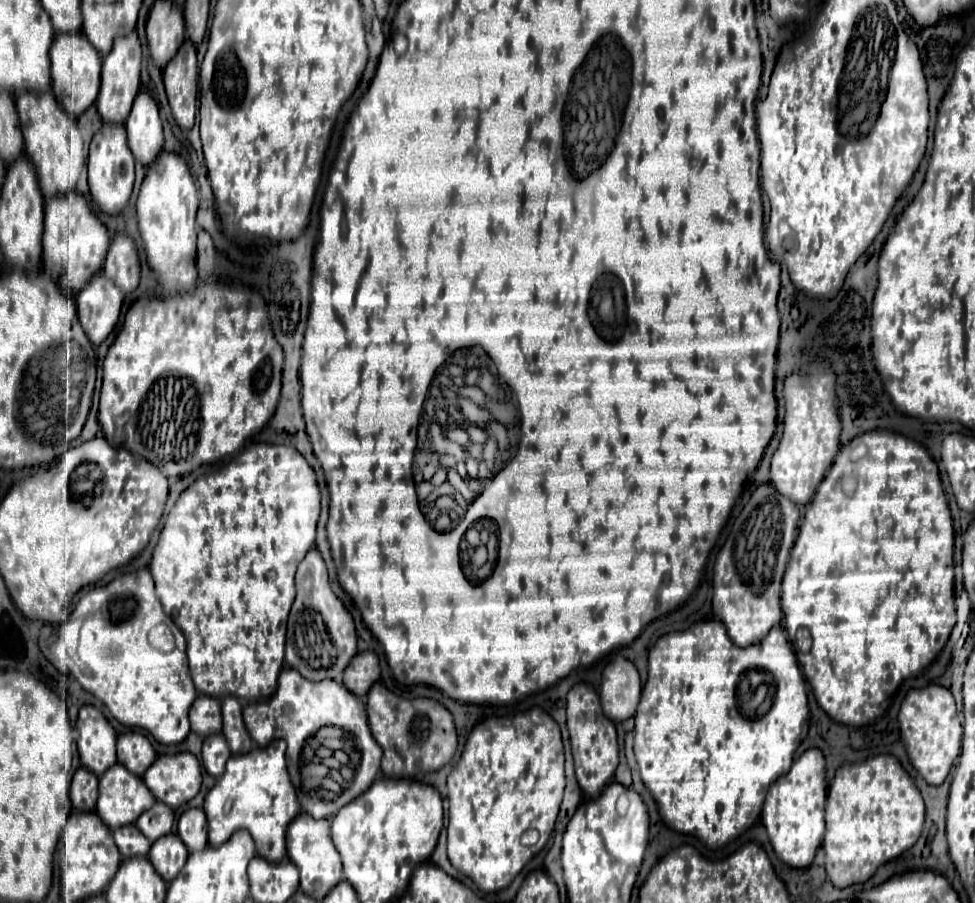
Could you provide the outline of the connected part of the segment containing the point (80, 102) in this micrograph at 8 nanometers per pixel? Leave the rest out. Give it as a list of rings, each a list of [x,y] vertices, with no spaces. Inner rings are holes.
[[[83,31],[55,35],[51,45],[51,79],[53,95],[71,117],[79,117],[95,103],[101,85],[101,55],[93,49]]]

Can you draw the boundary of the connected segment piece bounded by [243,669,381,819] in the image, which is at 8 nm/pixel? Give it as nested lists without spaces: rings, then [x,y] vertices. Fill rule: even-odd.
[[[283,669],[281,675],[279,675],[277,691],[273,693],[273,697],[269,697],[265,701],[247,703],[243,707],[243,713],[245,713],[245,725],[249,729],[249,735],[253,737],[253,741],[257,745],[261,745],[261,741],[273,741],[277,737],[287,741],[287,765],[289,765],[291,781],[293,781],[295,789],[299,791],[303,811],[311,813],[317,819],[319,817],[327,817],[327,815],[335,815],[343,805],[347,805],[351,799],[361,795],[373,783],[373,779],[379,773],[381,747],[377,745],[377,741],[371,735],[369,723],[367,723],[365,705],[363,705],[363,701],[357,695],[349,693],[349,689],[345,689],[345,685],[335,681],[335,679],[325,679],[325,681],[313,683],[313,681],[305,679],[297,669]],[[323,725],[337,725],[337,727],[345,729],[347,733],[353,733],[353,737],[357,737],[357,745],[361,745],[361,765],[355,771],[351,787],[347,787],[333,801],[325,801],[325,805],[313,805],[313,801],[309,801],[307,793],[301,789],[299,755],[301,755],[305,739],[311,737],[313,733],[317,733],[317,729],[321,729]]]

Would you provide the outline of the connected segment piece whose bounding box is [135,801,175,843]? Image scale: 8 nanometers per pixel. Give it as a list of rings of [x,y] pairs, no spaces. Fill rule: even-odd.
[[[155,801],[155,805],[151,809],[147,809],[139,819],[137,819],[137,827],[141,829],[141,833],[145,833],[145,837],[149,837],[149,841],[153,843],[157,837],[163,837],[171,831],[173,827],[173,809],[169,809],[169,805],[161,805],[161,801]]]

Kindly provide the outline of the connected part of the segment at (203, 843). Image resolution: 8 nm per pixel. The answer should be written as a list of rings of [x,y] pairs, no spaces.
[[[201,807],[187,809],[179,817],[177,831],[179,831],[179,837],[183,839],[185,847],[191,853],[205,849],[207,847],[207,817],[205,817],[205,811]]]

